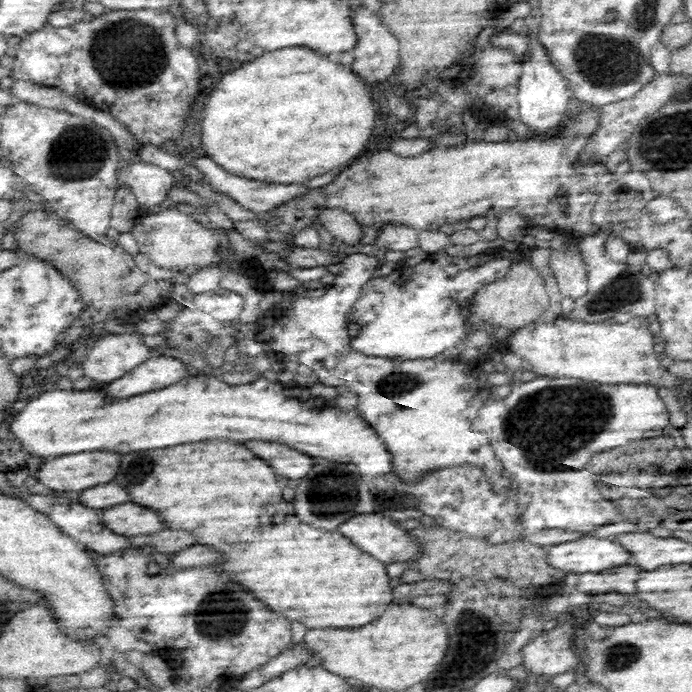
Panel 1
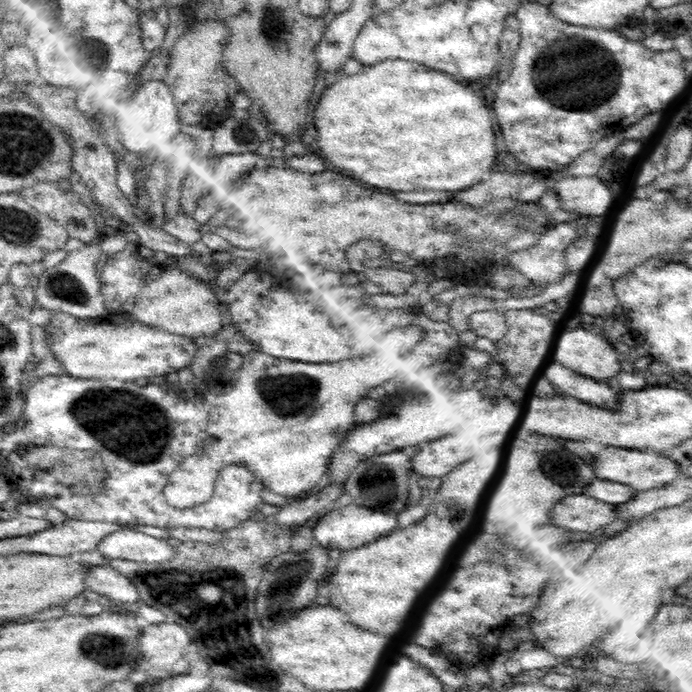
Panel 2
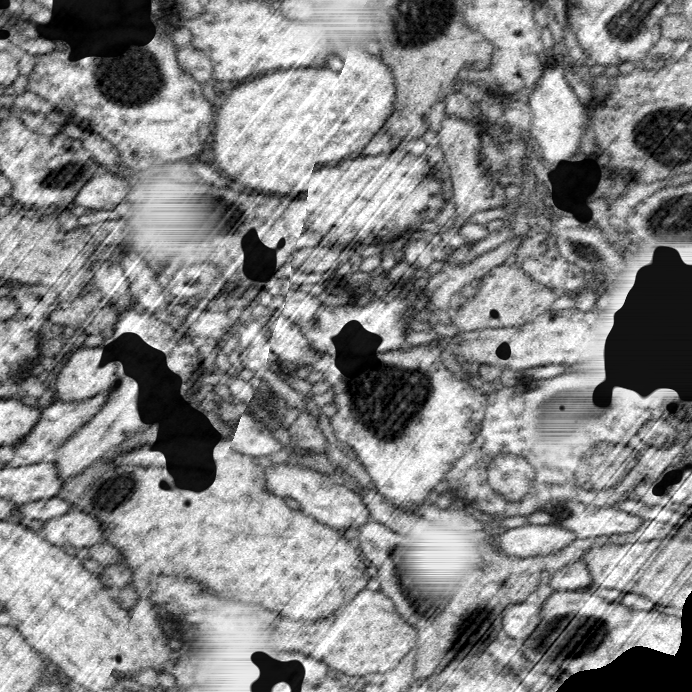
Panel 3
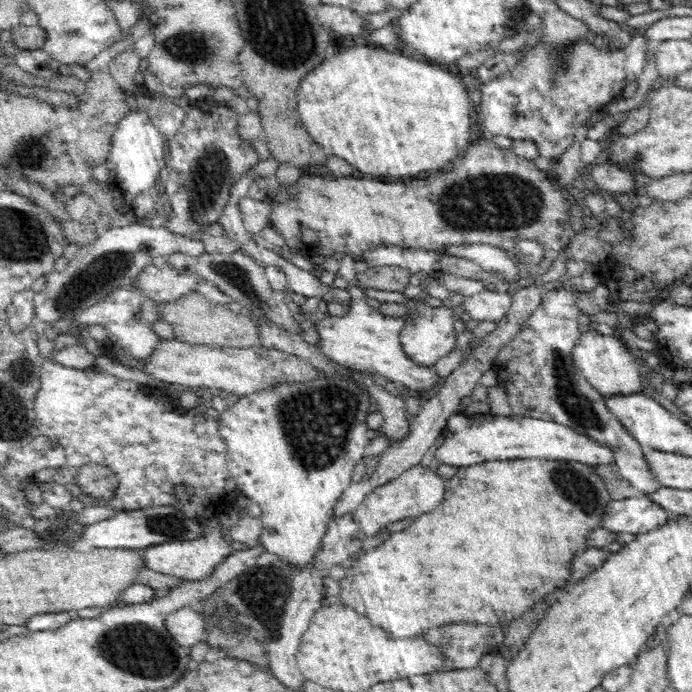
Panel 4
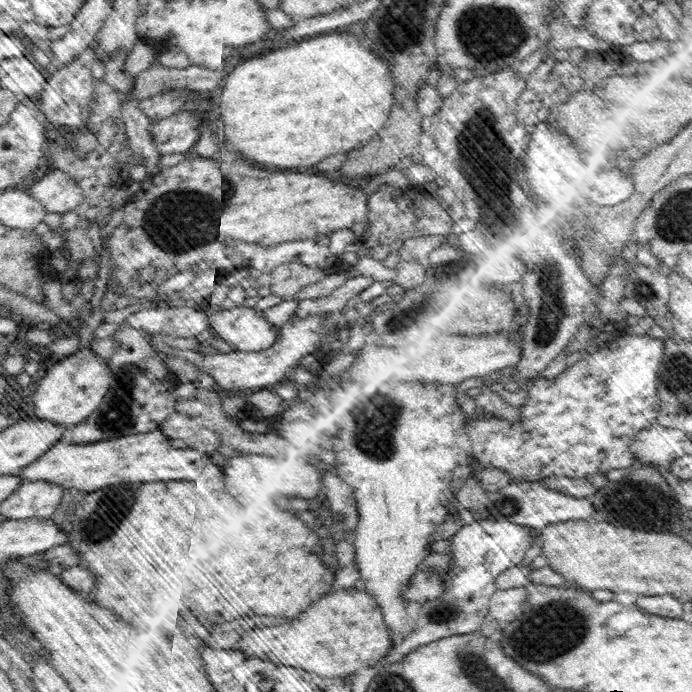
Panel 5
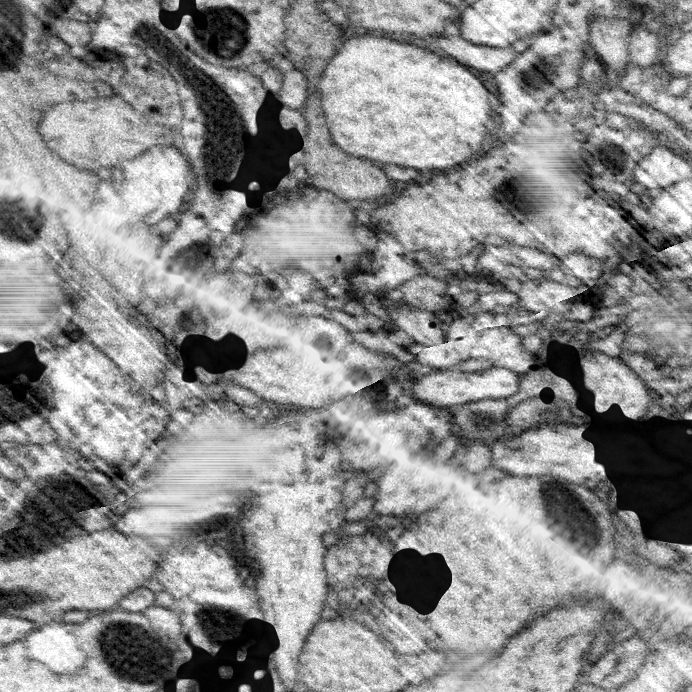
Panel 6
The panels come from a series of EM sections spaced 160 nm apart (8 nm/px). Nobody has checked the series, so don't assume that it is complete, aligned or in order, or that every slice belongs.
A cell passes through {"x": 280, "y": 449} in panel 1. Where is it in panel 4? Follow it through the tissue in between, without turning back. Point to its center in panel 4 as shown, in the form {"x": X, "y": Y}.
{"x": 469, "y": 441}

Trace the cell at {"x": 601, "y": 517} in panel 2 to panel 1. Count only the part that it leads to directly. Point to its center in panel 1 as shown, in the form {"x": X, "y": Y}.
{"x": 129, "y": 519}

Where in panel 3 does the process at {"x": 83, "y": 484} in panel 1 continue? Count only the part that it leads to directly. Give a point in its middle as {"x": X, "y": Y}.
{"x": 22, "y": 485}

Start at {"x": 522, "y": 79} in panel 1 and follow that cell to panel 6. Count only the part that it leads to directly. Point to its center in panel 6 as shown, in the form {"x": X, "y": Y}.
{"x": 156, "y": 185}

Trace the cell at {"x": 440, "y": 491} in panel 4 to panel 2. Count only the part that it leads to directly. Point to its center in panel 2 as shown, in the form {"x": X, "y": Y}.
{"x": 353, "y": 526}

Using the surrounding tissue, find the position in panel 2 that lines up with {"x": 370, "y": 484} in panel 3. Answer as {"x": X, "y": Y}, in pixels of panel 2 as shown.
{"x": 330, "y": 498}

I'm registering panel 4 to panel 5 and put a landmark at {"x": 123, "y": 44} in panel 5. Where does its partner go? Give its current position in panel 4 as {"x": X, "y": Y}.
{"x": 562, "y": 25}

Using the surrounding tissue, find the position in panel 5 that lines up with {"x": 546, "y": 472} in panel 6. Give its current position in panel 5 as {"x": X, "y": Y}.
{"x": 132, "y": 480}

